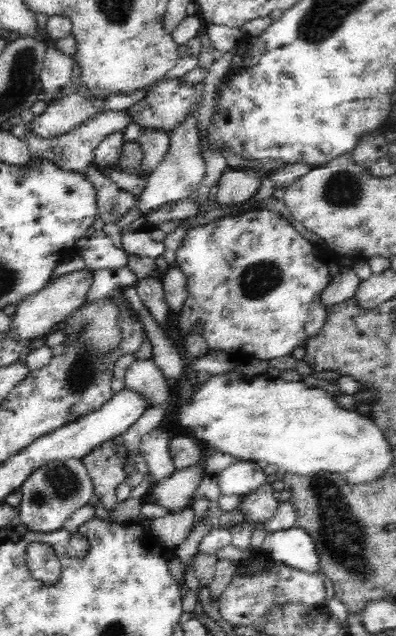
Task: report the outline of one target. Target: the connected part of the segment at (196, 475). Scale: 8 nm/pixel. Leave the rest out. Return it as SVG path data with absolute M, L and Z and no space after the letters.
M203 445L202 458L193 466L175 471L171 476L157 481L152 485L148 494L148 500L152 504L158 504L165 509L164 516L169 514L179 514L189 507L189 500L197 486L201 484L205 473L205 462L209 456L213 456L218 451L213 446Z

